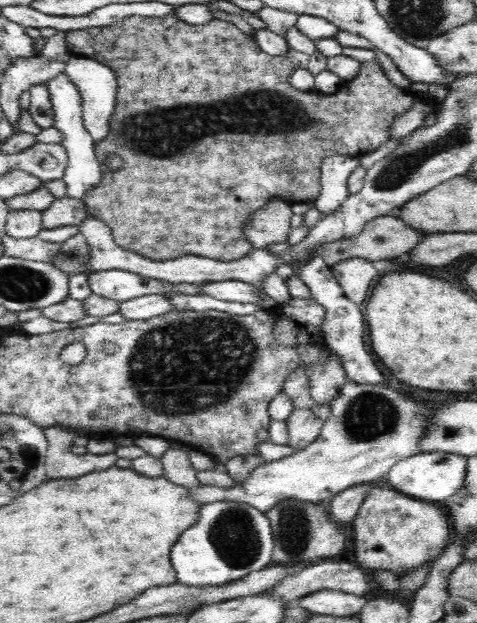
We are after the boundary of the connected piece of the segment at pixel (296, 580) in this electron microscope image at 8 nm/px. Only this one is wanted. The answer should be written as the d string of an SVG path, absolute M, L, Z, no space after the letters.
M323 560L316 562L311 568L305 568L297 574L289 574L285 576L279 584L275 584L266 592L275 598L280 598L287 605L296 605L296 601L300 598L319 592L319 590L342 590L347 594L355 596L363 596L369 590L369 582L373 581L373 573L361 569L359 564L346 560Z

